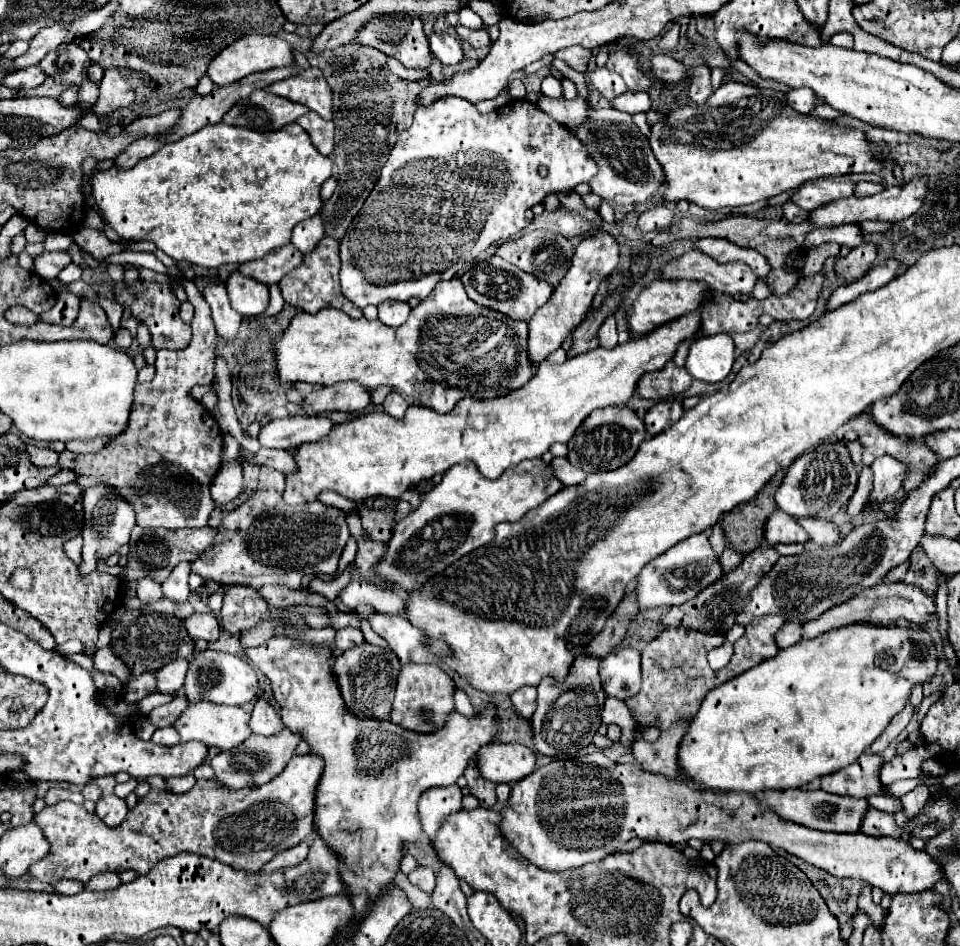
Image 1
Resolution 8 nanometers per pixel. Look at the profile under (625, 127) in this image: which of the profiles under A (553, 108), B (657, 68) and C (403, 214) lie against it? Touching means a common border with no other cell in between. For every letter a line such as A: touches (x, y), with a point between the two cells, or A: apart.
A: touches (580, 122)
B: apart
C: touches (585, 150)

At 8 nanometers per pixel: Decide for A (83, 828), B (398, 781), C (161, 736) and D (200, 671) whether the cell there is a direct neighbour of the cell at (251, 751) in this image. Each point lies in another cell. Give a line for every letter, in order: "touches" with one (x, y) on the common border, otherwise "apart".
A: touches (258, 784)
B: touches (294, 731)
C: apart
D: apart

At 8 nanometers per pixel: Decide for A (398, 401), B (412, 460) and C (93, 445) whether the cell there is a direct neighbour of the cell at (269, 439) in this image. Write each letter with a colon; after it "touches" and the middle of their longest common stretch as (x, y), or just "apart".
A: apart
B: touches (318, 439)
C: apart

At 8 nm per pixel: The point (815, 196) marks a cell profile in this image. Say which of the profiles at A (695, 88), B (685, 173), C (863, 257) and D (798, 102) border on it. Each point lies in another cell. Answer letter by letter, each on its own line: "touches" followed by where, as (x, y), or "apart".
A: apart
B: touches (814, 180)
C: apart
D: apart

